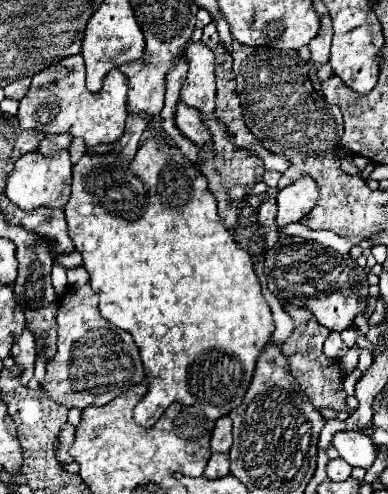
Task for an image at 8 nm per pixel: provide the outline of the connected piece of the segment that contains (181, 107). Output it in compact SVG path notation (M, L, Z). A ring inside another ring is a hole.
M178 100L176 114L174 114L174 122L176 122L176 128L186 138L190 138L196 146L212 144L212 136L208 134L208 128L204 126L204 122L200 118L200 112L196 108L190 108L190 106L186 106L184 102Z

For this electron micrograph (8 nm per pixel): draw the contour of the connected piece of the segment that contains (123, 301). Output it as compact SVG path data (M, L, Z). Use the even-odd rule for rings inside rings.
M148 140L144 146L140 146L132 162L124 162L122 158L116 158L116 154L100 154L100 156L98 154L84 154L72 172L74 172L72 196L64 208L66 222L68 222L68 234L74 240L76 250L84 258L84 268L90 274L90 286L100 298L100 304L98 304L100 314L106 320L110 320L114 326L118 326L120 330L126 330L128 334L132 334L136 346L140 348L140 356L144 362L148 392L134 408L134 422L138 426L152 428L158 422L158 418L164 414L164 410L174 402L180 402L184 406L196 406L196 408L204 410L204 414L210 420L218 420L222 416L228 416L244 400L244 394L246 394L250 380L254 376L256 360L258 360L260 352L264 350L264 346L272 338L274 320L272 320L270 306L262 296L262 286L260 286L260 280L254 272L254 264L252 264L250 254L246 250L242 250L234 242L232 234L228 234L224 230L224 226L220 224L214 194L204 186L204 180L200 178L196 166L176 146L166 146L164 142L158 142L158 140Z

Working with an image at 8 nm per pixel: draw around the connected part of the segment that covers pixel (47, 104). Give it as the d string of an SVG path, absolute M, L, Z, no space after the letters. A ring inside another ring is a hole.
M76 54L44 68L32 78L32 86L28 94L20 100L18 122L22 128L42 130L44 134L72 134L86 142L86 146L96 144L112 144L118 142L124 132L126 122L126 106L124 94L128 86L124 86L124 76L120 70L112 70L104 88L98 94L92 94L85 86L85 64L81 54Z

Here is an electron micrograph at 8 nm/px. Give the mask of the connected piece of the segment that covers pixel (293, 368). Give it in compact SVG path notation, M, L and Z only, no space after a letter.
M286 302L284 310L294 320L294 334L280 346L282 354L288 358L290 374L296 378L302 392L308 396L308 400L312 402L312 406L316 410L332 408L336 412L348 412L350 414L352 410L346 406L346 392L344 392L344 386L342 386L344 376L340 374L340 368L338 368L336 360L326 360L326 356L322 352L324 340L328 338L330 330L324 330L324 326L320 326L316 322L314 314L310 310L306 310L306 308L298 308L298 306Z

